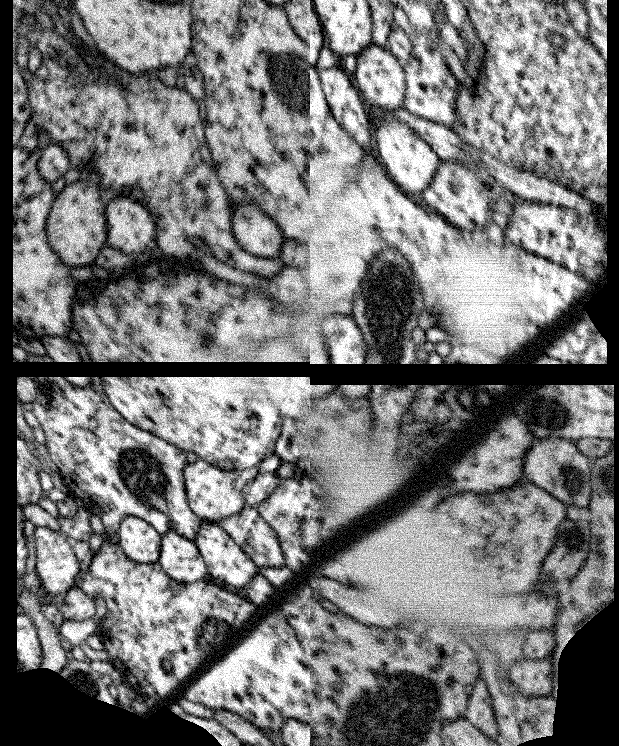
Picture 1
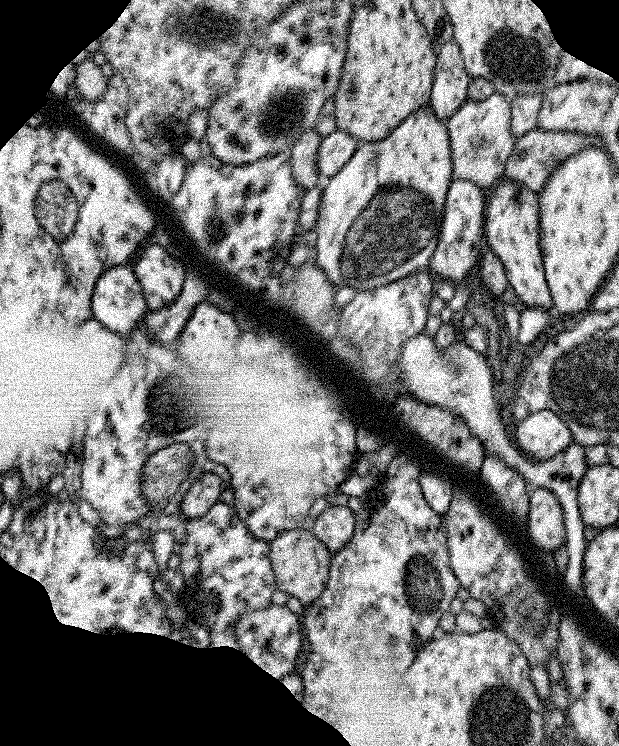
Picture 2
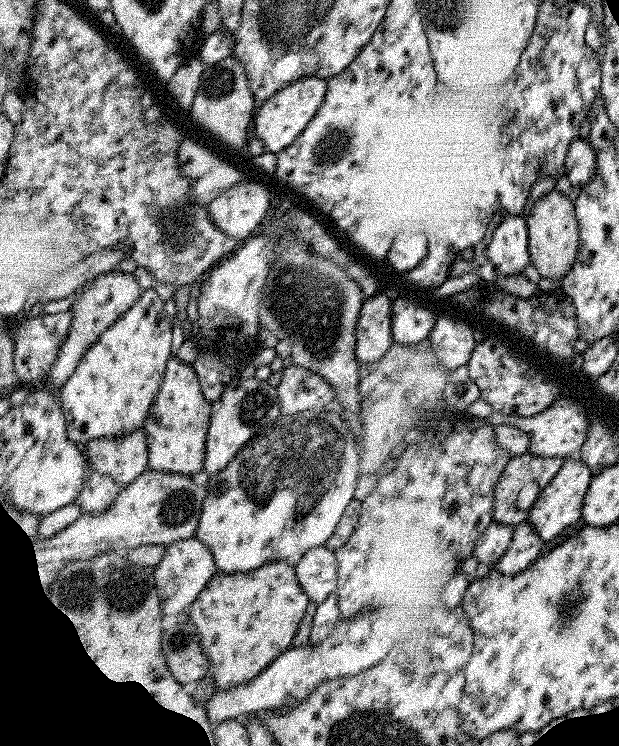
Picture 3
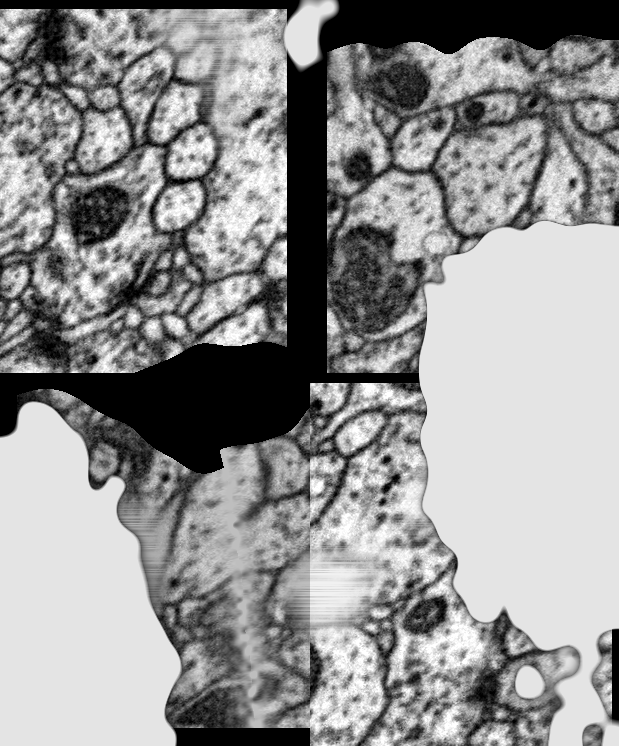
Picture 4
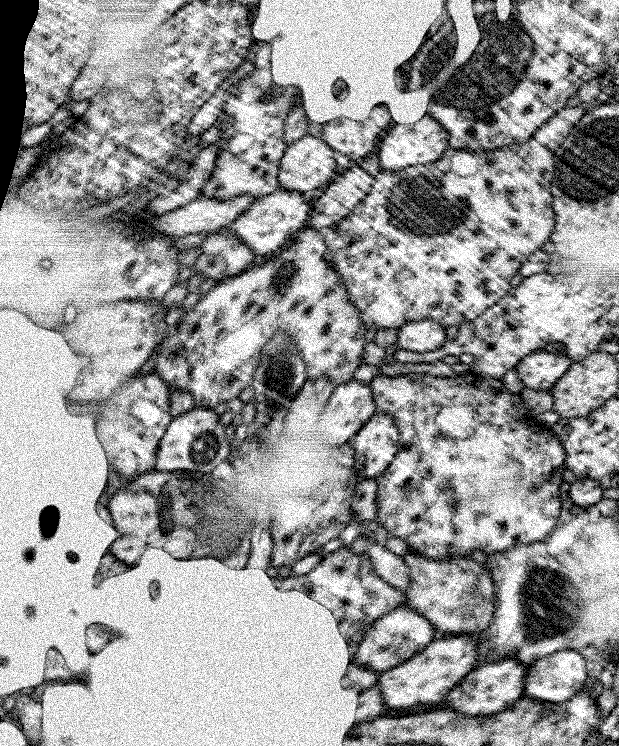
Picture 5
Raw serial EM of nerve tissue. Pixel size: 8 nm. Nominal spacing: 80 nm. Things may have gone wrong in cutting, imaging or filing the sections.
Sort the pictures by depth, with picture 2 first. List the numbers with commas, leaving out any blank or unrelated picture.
2, 4, 3, 1, 5

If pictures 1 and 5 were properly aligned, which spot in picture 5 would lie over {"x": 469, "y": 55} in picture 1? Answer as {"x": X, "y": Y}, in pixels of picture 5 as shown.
{"x": 217, "y": 122}

